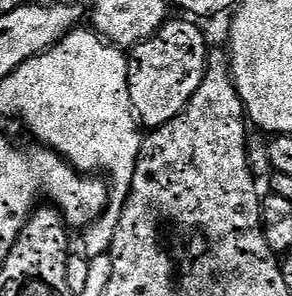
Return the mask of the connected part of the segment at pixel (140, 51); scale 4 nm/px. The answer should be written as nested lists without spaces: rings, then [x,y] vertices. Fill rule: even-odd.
[[[167,20],[154,36],[133,46],[128,53],[130,106],[134,108],[135,117],[150,131],[167,125],[184,111],[192,95],[196,95],[208,68],[205,35],[193,25],[193,20],[182,20],[186,21]]]

